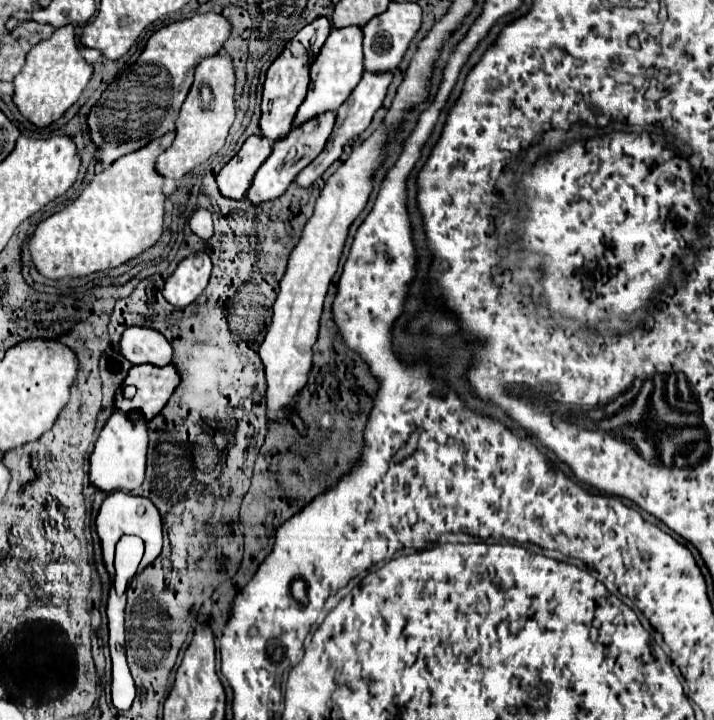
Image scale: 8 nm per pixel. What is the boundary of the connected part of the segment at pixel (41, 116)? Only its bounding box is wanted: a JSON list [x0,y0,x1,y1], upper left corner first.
[13,25,93,127]

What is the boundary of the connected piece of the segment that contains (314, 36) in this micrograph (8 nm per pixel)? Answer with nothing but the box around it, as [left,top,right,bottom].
[259,17,331,141]

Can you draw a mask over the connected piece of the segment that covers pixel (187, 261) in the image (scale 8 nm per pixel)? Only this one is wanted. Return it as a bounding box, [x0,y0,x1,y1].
[163,253,211,307]

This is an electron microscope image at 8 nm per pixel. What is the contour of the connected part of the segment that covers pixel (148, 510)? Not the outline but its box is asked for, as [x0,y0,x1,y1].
[95,491,161,577]

